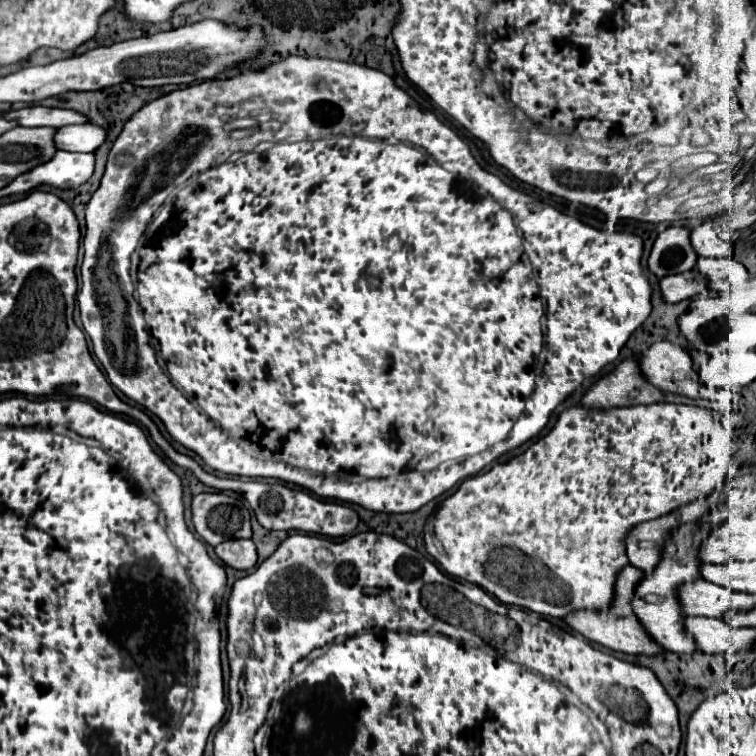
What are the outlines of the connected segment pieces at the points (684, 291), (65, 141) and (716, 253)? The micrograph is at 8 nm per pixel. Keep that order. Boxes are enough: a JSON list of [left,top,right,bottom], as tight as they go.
[[661,269,699,303],[55,125,107,153],[691,219,733,257]]

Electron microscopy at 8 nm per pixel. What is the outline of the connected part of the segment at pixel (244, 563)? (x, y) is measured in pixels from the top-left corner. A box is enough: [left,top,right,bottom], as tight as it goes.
[215,539,257,569]

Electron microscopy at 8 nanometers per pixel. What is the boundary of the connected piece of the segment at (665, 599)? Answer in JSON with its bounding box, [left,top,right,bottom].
[633,525,715,653]

